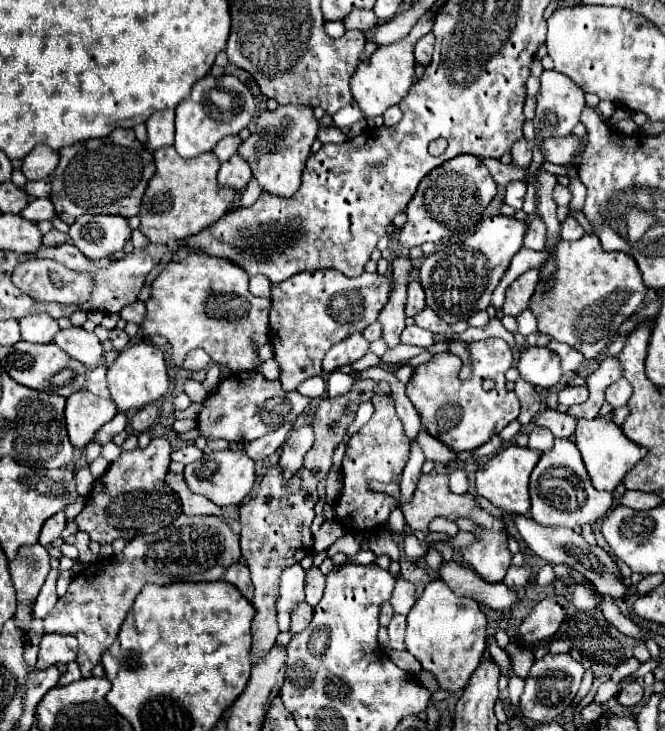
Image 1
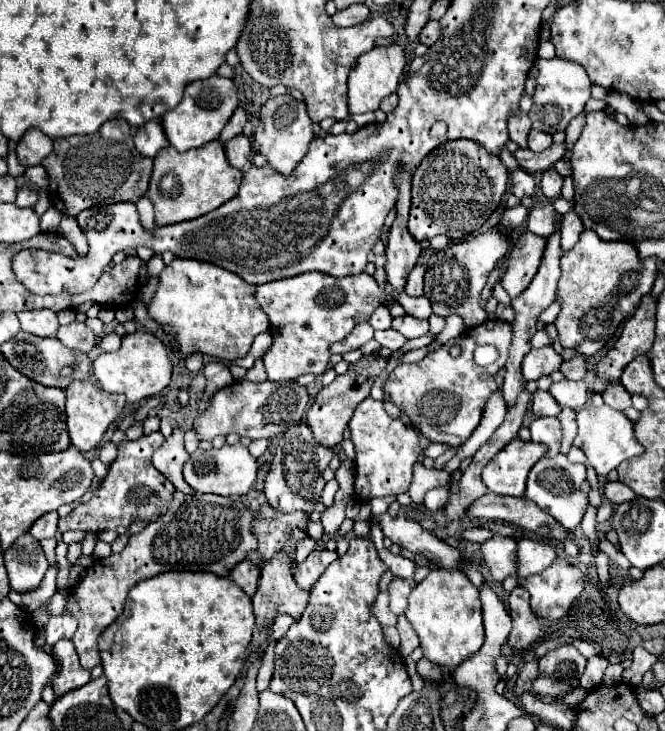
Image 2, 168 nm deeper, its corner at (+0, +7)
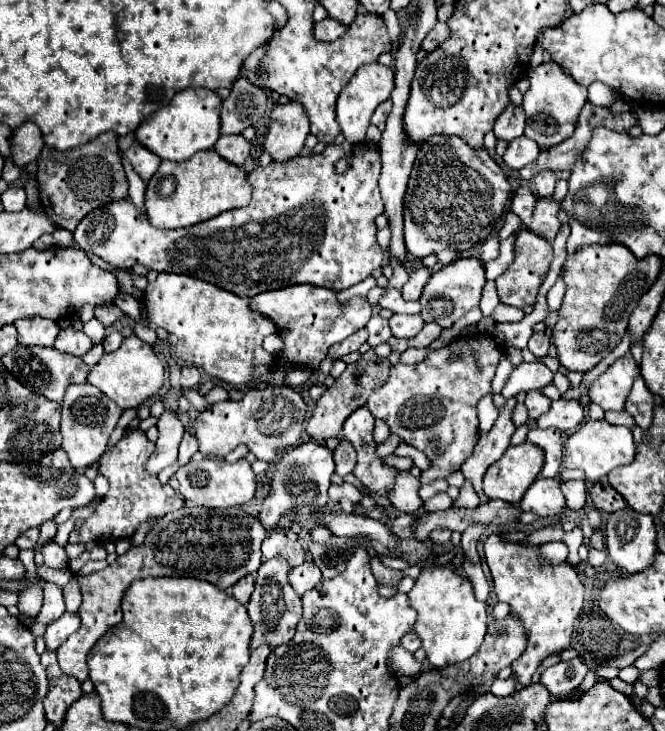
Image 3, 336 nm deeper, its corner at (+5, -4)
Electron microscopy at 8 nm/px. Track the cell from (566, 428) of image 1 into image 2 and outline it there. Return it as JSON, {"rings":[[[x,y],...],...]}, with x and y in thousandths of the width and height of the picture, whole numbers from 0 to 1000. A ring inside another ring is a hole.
{"rings":[[[806,534],[800,539],[800,564],[806,569],[839,569],[842,561],[842,553],[836,553],[836,547],[824,536]]]}

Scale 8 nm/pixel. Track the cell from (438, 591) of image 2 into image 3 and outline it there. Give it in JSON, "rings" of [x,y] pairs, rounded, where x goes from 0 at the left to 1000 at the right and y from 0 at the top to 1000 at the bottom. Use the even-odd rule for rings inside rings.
{"rings":[[[672,773],[636,776],[612,817],[615,828],[630,841],[621,860],[636,877],[636,888],[648,912],[693,907],[714,896],[732,863],[732,833],[714,819],[708,795],[702,789]]]}

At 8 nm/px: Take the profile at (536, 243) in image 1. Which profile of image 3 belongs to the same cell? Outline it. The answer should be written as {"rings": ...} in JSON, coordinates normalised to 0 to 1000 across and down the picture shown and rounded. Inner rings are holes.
{"rings":[[[814,269],[805,280],[802,289],[802,302],[798,302],[798,316],[808,321],[817,321],[823,330],[832,330],[844,305],[838,300],[838,291],[844,289],[844,278],[835,275],[832,269]]]}

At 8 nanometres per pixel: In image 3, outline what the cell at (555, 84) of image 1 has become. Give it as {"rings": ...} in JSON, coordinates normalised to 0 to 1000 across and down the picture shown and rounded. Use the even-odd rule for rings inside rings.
{"rings":[[[823,83],[798,94],[795,111],[798,116],[786,130],[786,149],[792,157],[789,187],[802,190],[811,201],[841,198],[865,179],[874,146],[883,138],[883,119],[865,114],[865,108],[859,108],[859,103],[853,103],[835,83]]]}

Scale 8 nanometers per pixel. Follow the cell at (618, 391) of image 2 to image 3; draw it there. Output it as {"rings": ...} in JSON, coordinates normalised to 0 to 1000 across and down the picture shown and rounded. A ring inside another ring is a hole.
{"rings":[[[913,562],[910,565],[910,576],[916,576],[919,581],[940,581],[946,587],[955,584],[955,576],[943,562]]]}

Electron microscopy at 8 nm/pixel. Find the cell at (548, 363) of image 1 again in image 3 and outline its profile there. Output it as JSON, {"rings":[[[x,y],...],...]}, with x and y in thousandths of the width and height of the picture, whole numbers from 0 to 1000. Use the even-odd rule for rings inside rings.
{"rings":[[[783,497],[780,502],[774,502],[774,508],[768,510],[765,521],[759,524],[753,540],[759,546],[774,543],[783,535],[802,535],[802,532],[817,532],[820,527],[826,527],[832,521],[832,510],[814,497]]]}

